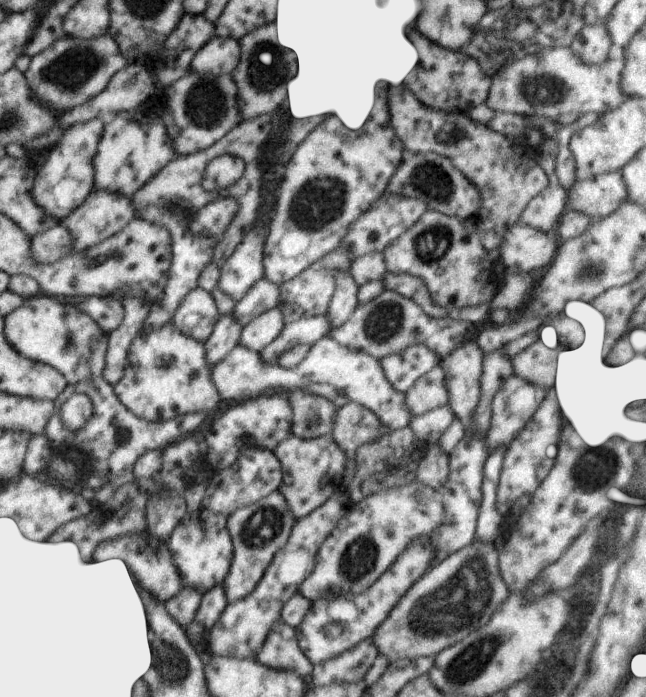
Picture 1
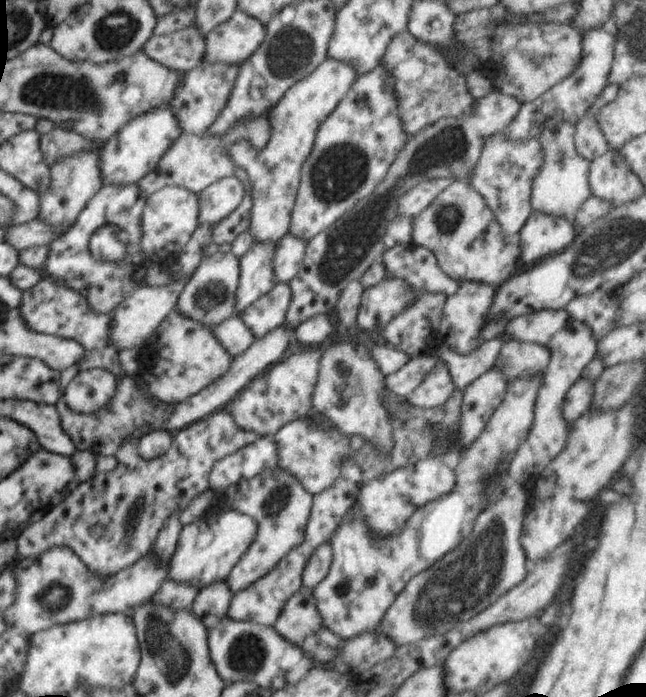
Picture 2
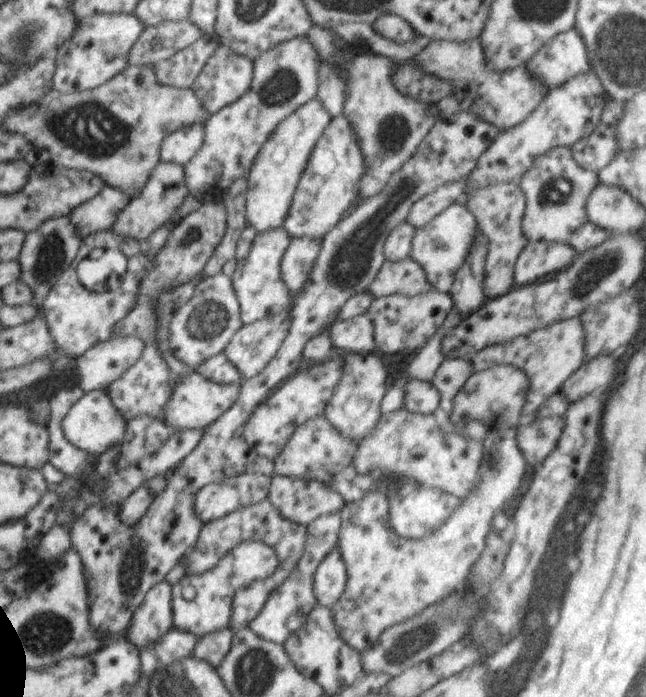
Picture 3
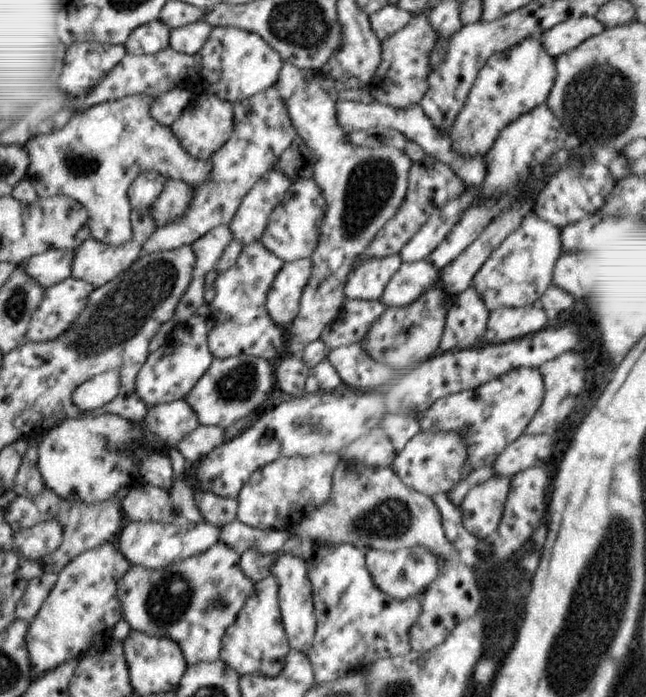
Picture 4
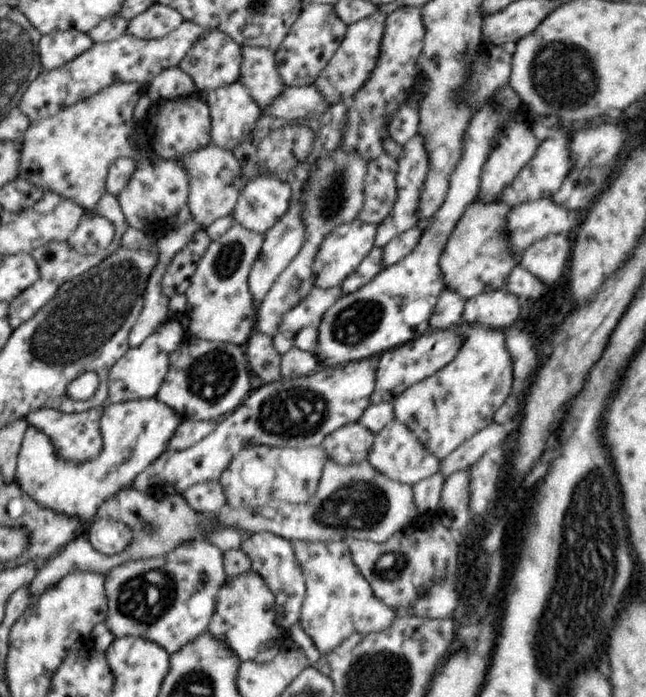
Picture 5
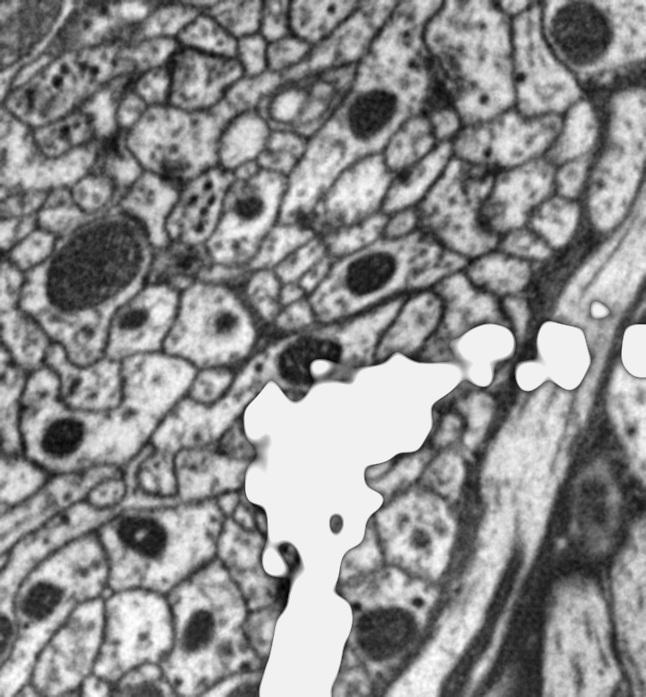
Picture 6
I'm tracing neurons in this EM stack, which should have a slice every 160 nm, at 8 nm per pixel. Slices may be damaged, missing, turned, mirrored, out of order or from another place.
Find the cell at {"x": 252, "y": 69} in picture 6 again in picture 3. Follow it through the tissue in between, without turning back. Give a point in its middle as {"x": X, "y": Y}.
{"x": 286, "y": 79}

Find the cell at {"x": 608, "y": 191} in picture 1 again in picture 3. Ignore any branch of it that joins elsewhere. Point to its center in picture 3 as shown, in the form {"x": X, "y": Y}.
{"x": 609, "y": 208}

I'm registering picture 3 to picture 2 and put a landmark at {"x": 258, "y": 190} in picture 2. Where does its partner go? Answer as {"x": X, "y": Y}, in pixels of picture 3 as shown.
{"x": 251, "y": 214}

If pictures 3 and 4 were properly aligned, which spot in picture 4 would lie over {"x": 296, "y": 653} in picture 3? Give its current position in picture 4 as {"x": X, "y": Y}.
{"x": 256, "y": 693}

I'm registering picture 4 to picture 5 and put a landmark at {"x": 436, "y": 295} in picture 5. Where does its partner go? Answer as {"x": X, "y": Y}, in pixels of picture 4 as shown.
{"x": 455, "y": 316}

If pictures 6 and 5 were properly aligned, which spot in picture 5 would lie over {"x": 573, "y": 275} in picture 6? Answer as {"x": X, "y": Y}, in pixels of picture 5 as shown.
{"x": 552, "y": 318}

